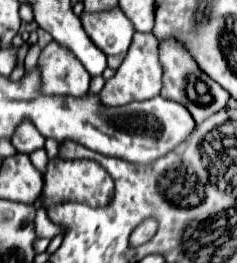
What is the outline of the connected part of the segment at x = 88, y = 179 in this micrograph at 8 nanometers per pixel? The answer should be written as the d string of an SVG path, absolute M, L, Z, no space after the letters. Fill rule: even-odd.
M54 158L44 176L44 206L60 202L82 202L92 208L108 206L114 198L114 182L108 172L94 160L62 160Z

